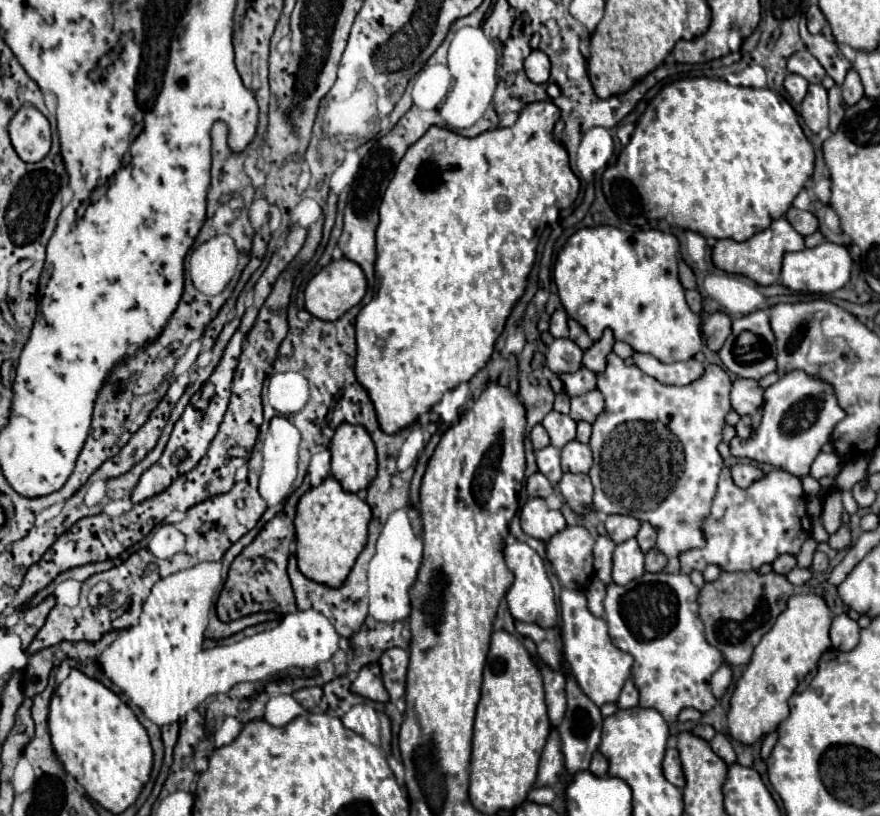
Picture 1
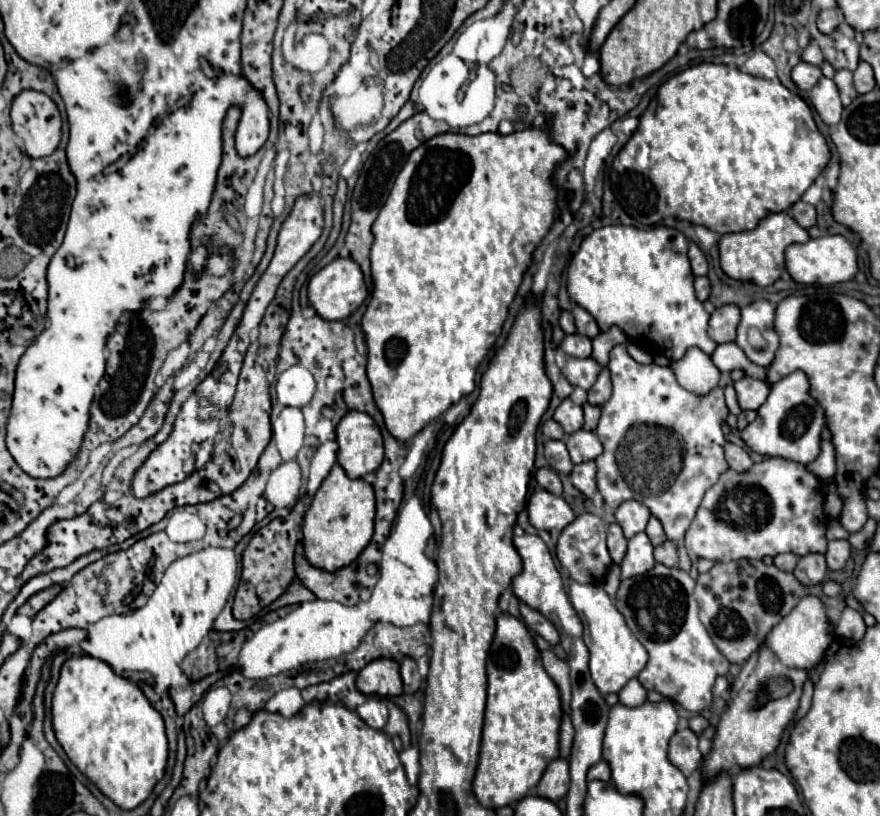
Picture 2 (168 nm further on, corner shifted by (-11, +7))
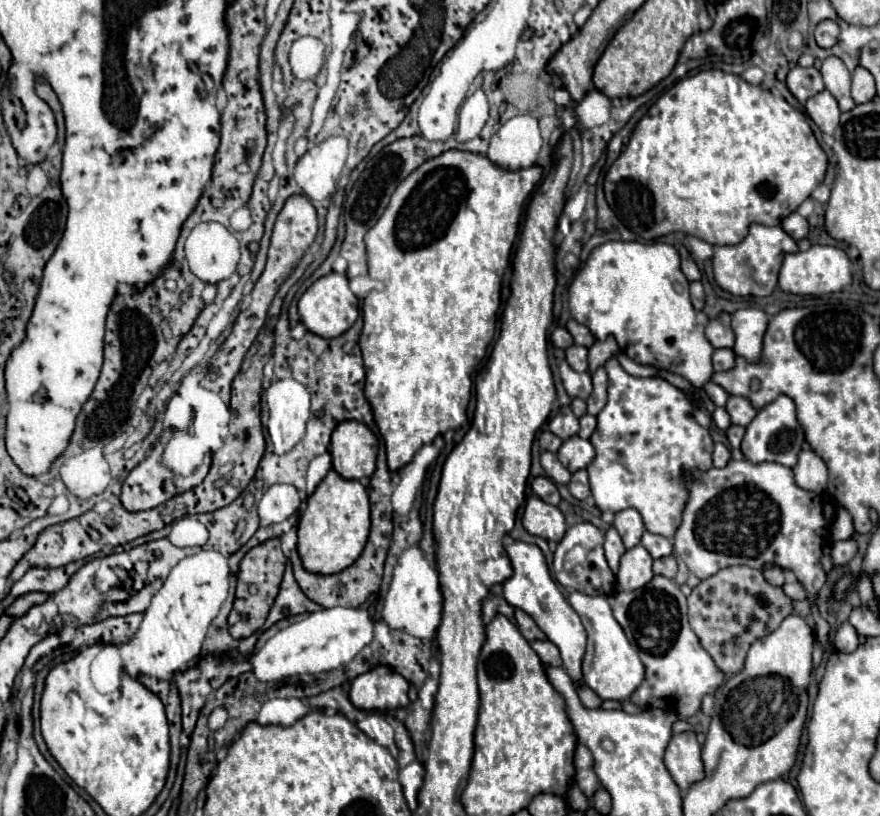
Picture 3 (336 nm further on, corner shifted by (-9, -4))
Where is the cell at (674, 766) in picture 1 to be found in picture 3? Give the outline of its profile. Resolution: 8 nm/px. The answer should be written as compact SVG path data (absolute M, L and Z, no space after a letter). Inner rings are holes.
M686 731L672 735L666 747L664 763L682 791L688 791L692 783L704 779L704 765L700 759L700 745L696 741L696 733Z

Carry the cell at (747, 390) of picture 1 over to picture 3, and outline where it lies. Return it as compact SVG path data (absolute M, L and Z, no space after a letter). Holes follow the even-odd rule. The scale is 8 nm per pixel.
M730 397L726 403L726 411L730 415L730 421L734 425L742 425L742 427L746 427L756 415L756 409L744 397Z

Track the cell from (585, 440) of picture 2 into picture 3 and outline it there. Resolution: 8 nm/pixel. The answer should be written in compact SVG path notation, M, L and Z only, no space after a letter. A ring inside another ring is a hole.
M574 435L562 443L562 447L558 449L558 459L562 461L562 465L568 471L574 473L574 471L586 469L590 465L590 461L594 459L594 447L588 439Z

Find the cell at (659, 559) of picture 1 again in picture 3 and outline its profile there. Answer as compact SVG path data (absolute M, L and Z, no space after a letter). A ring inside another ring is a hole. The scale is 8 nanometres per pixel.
M674 555L656 559L654 561L654 573L662 575L662 577L668 577L668 579L674 579L676 577L676 559L674 559Z

